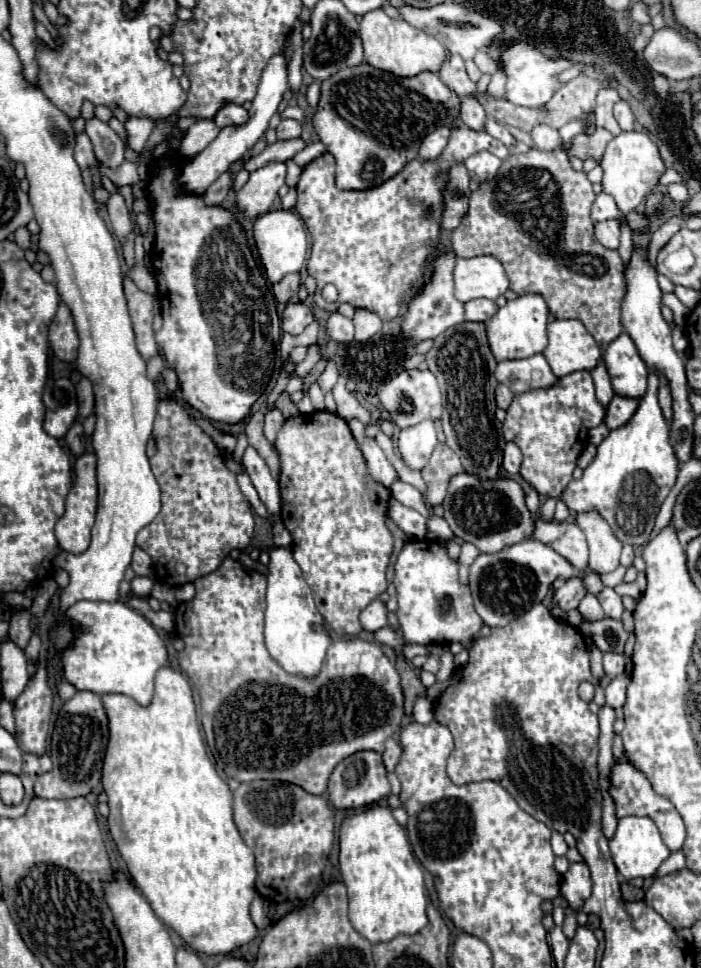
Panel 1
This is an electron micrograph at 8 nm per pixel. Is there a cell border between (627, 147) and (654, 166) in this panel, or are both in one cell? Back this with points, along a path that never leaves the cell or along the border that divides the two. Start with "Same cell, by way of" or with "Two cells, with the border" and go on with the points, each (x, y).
Same cell, by way of (640, 153)

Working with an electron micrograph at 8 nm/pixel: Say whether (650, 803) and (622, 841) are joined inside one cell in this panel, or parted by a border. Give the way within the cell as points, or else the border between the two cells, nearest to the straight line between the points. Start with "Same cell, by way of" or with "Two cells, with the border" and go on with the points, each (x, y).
Two cells, with the border (619, 818), (630, 815), (650, 817), (656, 824), (656, 827), (658, 827), (661, 838), (671, 853)

